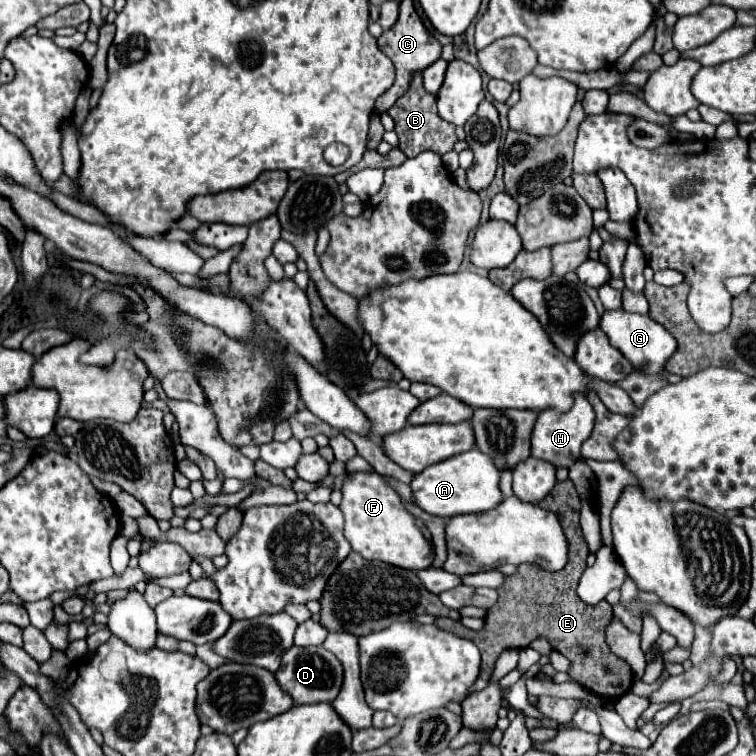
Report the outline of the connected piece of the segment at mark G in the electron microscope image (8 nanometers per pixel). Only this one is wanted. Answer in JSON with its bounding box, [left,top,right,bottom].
[599,310,677,376]

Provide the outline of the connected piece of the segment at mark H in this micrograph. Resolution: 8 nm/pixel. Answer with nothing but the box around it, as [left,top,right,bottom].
[531,396,595,468]

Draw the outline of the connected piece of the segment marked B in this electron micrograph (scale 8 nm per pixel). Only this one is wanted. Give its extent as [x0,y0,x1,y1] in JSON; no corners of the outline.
[387,72,457,158]

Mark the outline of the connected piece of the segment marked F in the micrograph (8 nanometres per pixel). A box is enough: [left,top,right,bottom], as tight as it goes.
[341,472,433,570]

